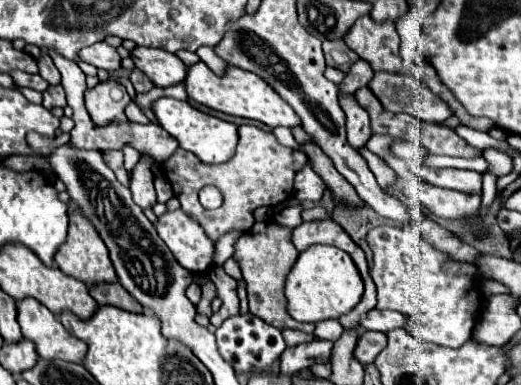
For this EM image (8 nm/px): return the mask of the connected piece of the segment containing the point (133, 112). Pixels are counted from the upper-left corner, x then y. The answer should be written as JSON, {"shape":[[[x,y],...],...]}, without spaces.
{"shape":[[[133,101],[127,105],[125,115],[127,115],[127,119],[129,119],[129,121],[133,121],[133,123],[143,123],[143,125],[145,125],[145,123],[149,123],[147,115],[145,115],[145,113],[143,113],[143,111],[133,103]]]}

